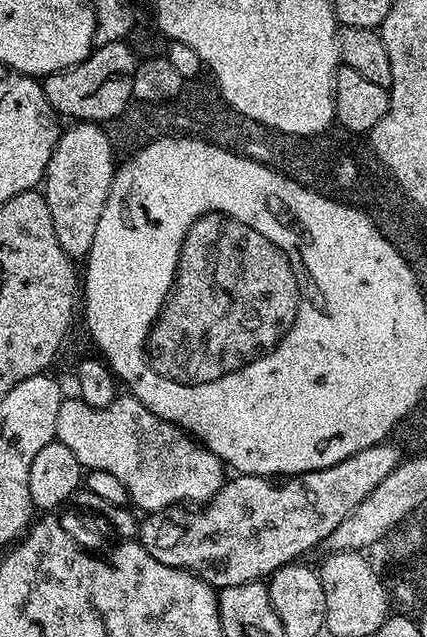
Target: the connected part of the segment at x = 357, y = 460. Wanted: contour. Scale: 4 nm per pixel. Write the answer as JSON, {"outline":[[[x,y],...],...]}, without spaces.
{"outline":[[[384,442],[369,446],[367,450],[361,450],[357,454],[353,454],[349,458],[345,458],[340,464],[334,464],[328,468],[318,468],[312,472],[298,473],[278,488],[278,483],[272,482],[270,479],[261,476],[249,476],[246,474],[236,475],[236,480],[228,479],[222,490],[214,496],[213,499],[207,501],[205,506],[176,506],[173,508],[163,508],[159,512],[153,512],[142,517],[139,526],[139,535],[137,537],[140,544],[145,550],[149,550],[149,554],[153,554],[153,558],[157,558],[157,562],[161,562],[165,566],[173,566],[174,568],[183,568],[187,572],[191,572],[194,576],[200,578],[211,585],[212,588],[218,590],[225,586],[241,586],[242,584],[253,584],[262,581],[264,578],[270,577],[281,566],[286,564],[294,564],[306,554],[310,548],[315,548],[318,544],[322,545],[333,534],[333,530],[337,530],[337,526],[341,526],[341,522],[345,522],[345,518],[349,514],[353,514],[353,510],[357,510],[357,506],[361,506],[361,502],[365,502],[365,498],[369,498],[369,494],[373,494],[373,490],[377,490],[377,486],[381,486],[381,482],[385,482],[385,478],[389,478],[389,474],[393,474],[395,467],[399,465],[401,453],[399,453],[400,445],[395,442]]]}

